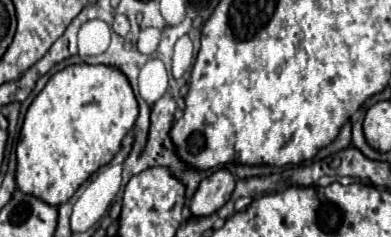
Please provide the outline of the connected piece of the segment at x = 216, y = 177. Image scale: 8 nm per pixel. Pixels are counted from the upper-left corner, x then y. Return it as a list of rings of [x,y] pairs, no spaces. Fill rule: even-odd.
[[[218,169],[198,185],[196,193],[190,199],[188,211],[192,213],[192,217],[212,215],[230,199],[232,191],[234,177],[226,169]]]

